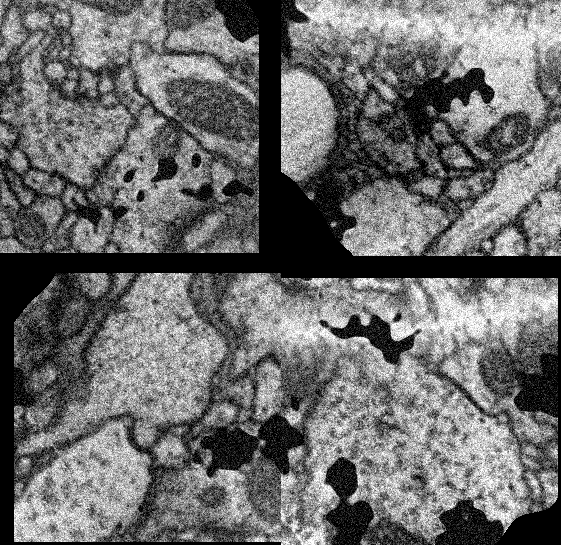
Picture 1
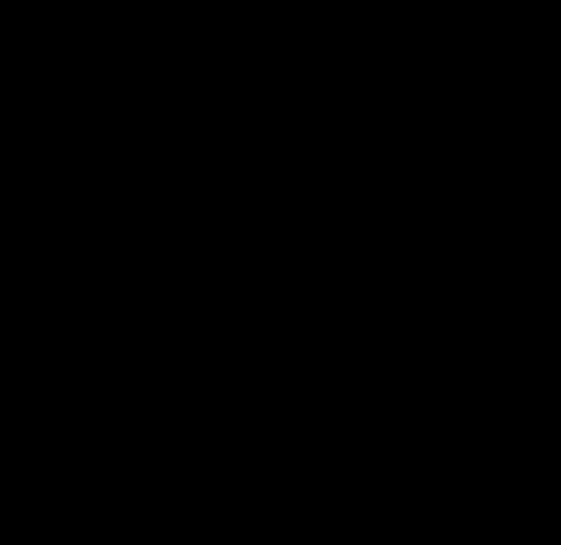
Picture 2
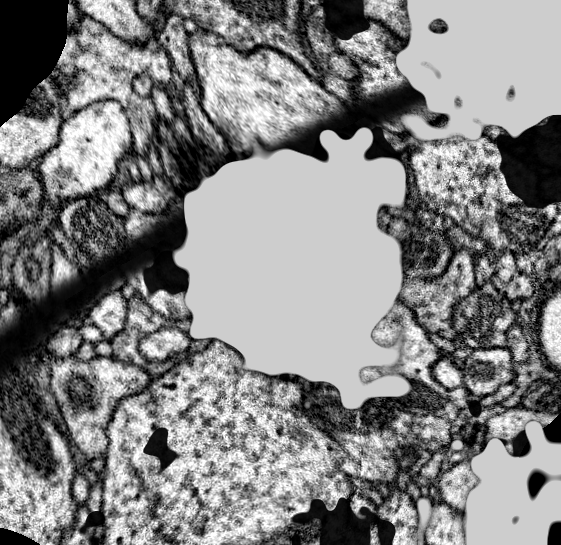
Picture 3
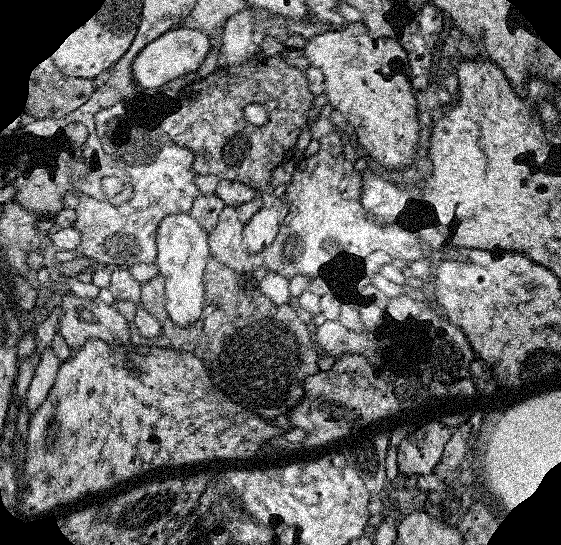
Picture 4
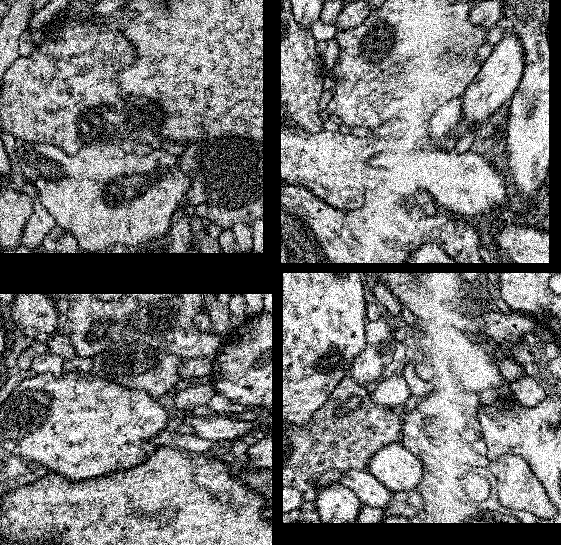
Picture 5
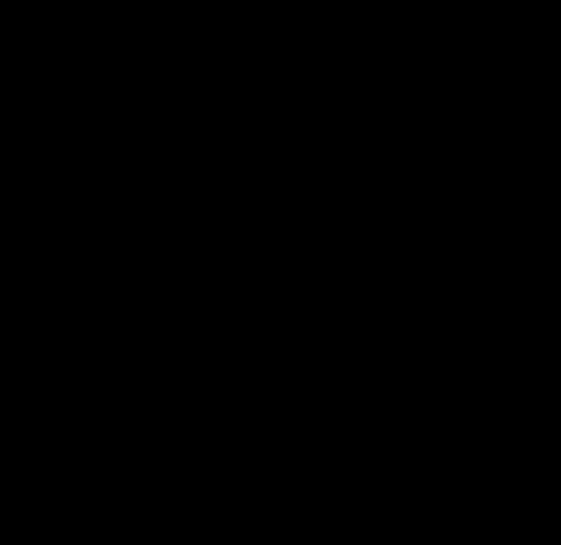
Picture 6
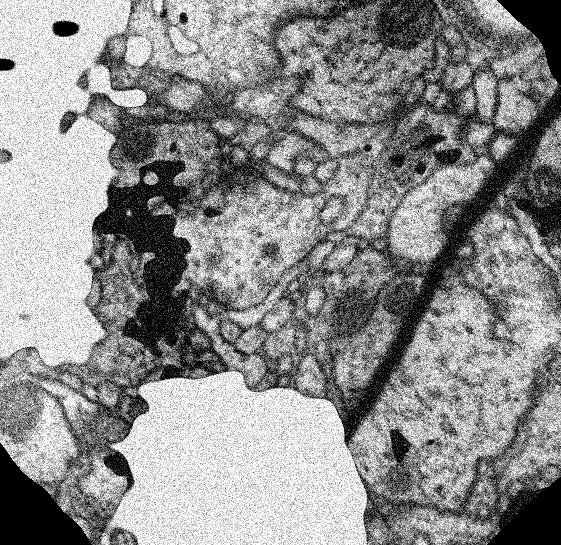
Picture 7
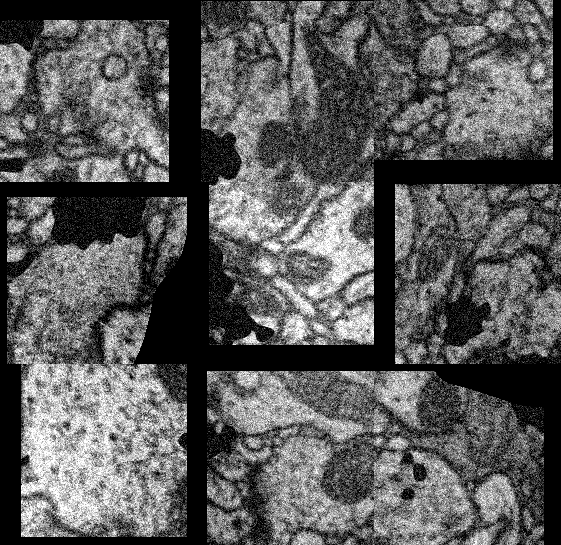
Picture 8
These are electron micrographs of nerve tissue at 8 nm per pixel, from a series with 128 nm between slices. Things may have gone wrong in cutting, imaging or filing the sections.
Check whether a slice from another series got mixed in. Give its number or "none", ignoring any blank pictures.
none

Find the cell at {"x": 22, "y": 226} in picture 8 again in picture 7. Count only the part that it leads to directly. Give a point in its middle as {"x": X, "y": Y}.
{"x": 224, "y": 127}

